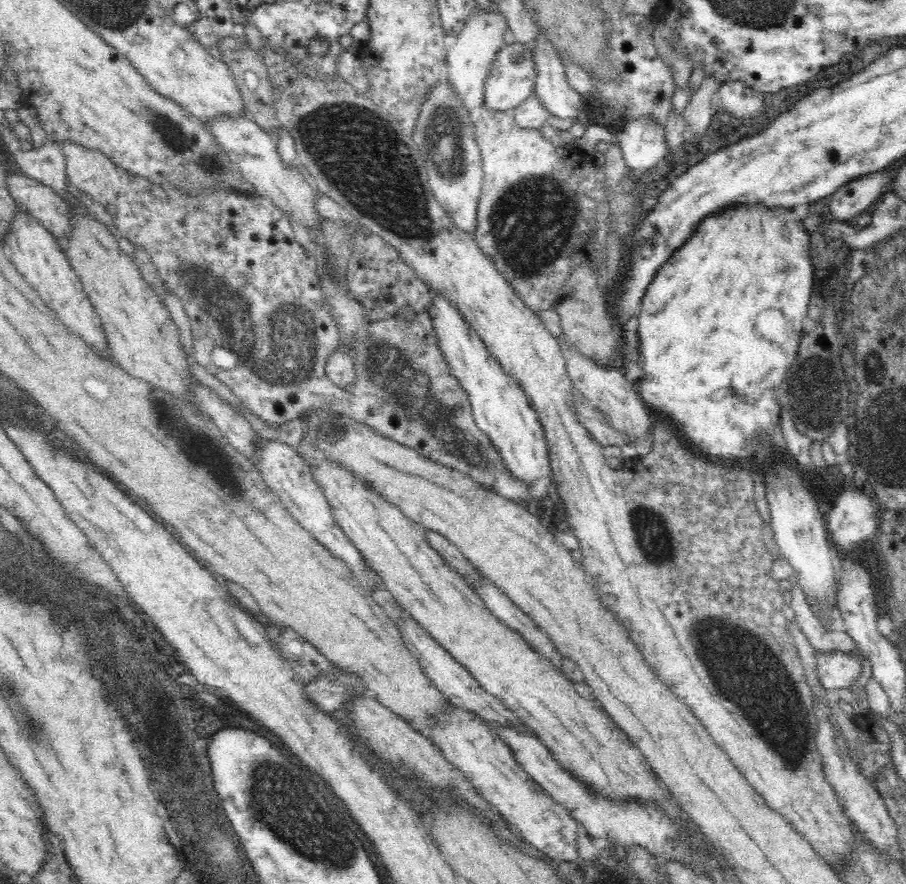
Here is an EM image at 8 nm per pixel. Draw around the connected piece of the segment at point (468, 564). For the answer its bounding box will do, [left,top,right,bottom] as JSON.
[426,529,486,589]

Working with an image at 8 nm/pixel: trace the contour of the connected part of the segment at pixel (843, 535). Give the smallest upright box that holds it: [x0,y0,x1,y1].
[827,488,880,552]

